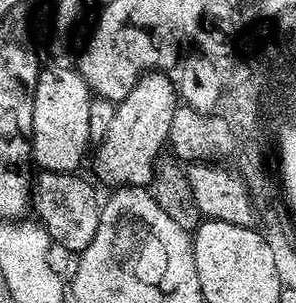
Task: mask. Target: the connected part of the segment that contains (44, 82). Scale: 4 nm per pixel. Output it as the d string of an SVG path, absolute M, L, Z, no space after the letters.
M49 65L42 70L35 85L35 105L33 106L33 137L31 140L31 159L38 163L41 171L76 172L85 159L89 142L89 123L91 92L80 70L72 66Z

